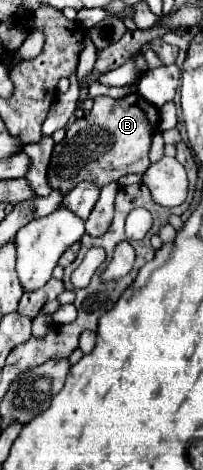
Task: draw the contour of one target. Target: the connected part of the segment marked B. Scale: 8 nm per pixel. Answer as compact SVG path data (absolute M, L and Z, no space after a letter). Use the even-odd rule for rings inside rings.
M128 93L122 99L96 97L94 107L88 115L76 119L68 129L66 137L54 145L48 179L52 189L68 193L82 181L94 181L104 187L128 173L142 175L148 165L148 151L154 131L158 131L160 113L140 93Z

